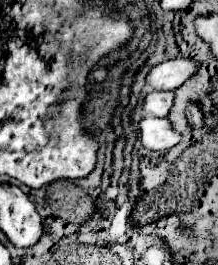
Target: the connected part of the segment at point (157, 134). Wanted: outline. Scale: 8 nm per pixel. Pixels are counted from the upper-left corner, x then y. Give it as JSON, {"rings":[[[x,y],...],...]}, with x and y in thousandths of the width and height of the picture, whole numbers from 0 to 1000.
{"rings":[[[656,442],[638,464],[638,509],[647,547],[693,570],[757,570],[821,540],[821,509],[784,487],[784,464],[766,449]]]}

